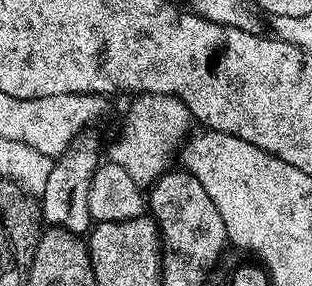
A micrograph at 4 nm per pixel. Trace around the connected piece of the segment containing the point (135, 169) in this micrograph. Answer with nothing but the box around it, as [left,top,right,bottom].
[107,94,191,186]

